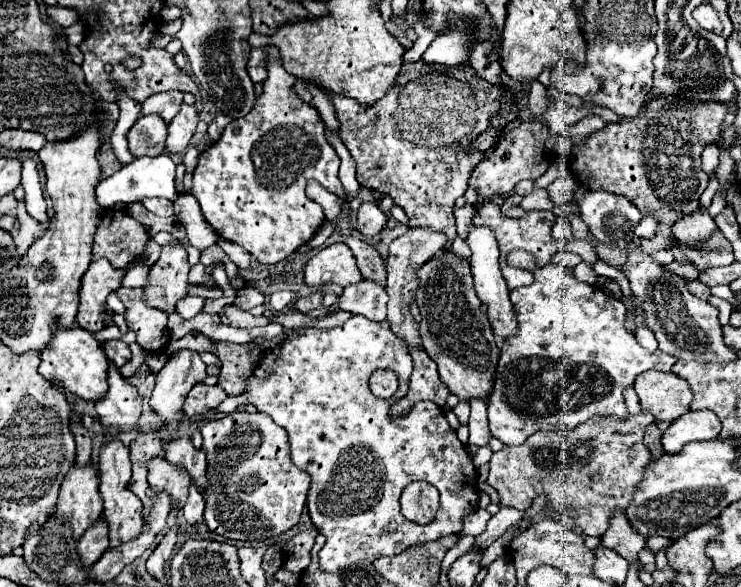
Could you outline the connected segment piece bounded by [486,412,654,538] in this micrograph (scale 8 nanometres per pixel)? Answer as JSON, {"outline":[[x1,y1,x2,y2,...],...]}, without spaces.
{"outline":[[640,412,638,416,630,416,628,420,620,422,612,416,596,416,588,422,576,426,574,430,550,430,550,432,536,432,520,446,504,446,502,450,494,452,488,466,488,484,500,494,502,506,516,506,516,508,530,508,536,494,548,494,548,502,554,504,558,512,568,514,586,536,600,538,608,526,614,510,626,510,632,504,634,492,644,478,646,466,652,462,652,452,644,446,644,430,652,424,652,416]]}

